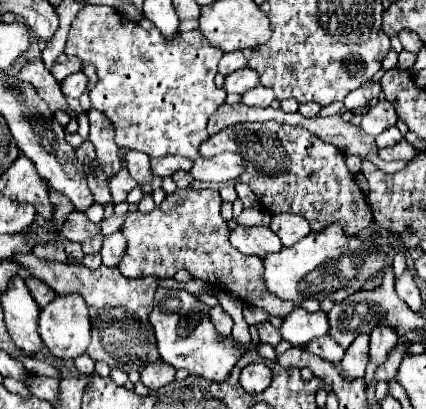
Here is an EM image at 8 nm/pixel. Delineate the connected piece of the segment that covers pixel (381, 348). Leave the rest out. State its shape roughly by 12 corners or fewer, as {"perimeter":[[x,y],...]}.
{"perimeter":[[375,326],[371,336],[371,362],[365,380],[373,380],[375,368],[397,344],[391,326]]}

